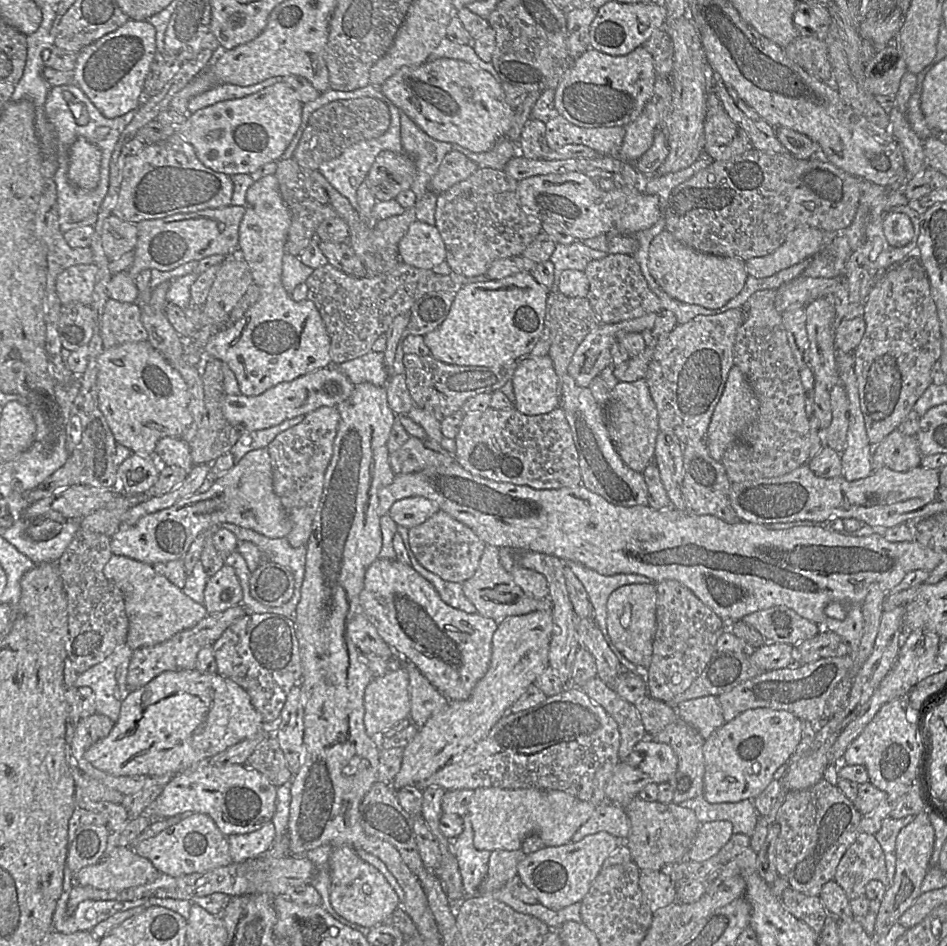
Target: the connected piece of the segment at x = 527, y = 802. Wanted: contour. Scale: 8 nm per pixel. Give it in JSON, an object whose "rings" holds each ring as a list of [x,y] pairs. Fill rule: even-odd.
{"rings":[[[480,788],[474,790],[465,816],[471,822],[476,849],[490,852],[517,851],[521,849],[523,840],[531,834],[537,835],[545,847],[558,847],[570,843],[573,835],[587,822],[596,807],[558,790]]]}

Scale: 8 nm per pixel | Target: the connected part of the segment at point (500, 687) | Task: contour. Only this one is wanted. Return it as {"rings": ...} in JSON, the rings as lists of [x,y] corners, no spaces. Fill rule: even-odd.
{"rings":[[[549,609],[498,620],[485,675],[468,699],[449,702],[445,709],[418,729],[416,736],[403,748],[401,767],[390,786],[398,791],[406,786],[418,785],[486,737],[548,666],[552,630],[553,618]]]}

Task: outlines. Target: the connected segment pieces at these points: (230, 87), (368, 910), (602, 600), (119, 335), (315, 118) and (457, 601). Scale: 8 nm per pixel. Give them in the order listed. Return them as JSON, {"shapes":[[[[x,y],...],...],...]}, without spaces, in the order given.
{"shapes":[[[[272,77],[250,86],[237,86],[233,84],[220,84],[212,89],[193,97],[187,108],[187,115],[212,106],[218,102],[239,99],[261,91],[275,83],[283,82],[284,77]]],[[[349,846],[334,848],[329,857],[331,894],[334,911],[346,920],[366,928],[383,924],[401,905],[400,897],[383,874],[359,856]]],[[[564,561],[564,563],[571,568],[573,573],[583,584],[593,608],[592,619],[602,631],[610,649],[620,663],[622,670],[636,671],[637,667],[622,656],[608,637],[606,628],[607,600],[610,594],[621,586],[654,582],[648,577],[639,574],[621,573],[605,576],[577,562]]],[[[109,299],[100,316],[99,334],[104,350],[146,341],[148,334],[141,320],[140,305]]],[[[362,97],[333,101],[312,113],[292,158],[300,166],[316,170],[323,162],[337,158],[352,145],[382,135],[389,125],[389,109],[379,99]]],[[[409,550],[412,568],[426,579],[439,594],[440,598],[449,606],[467,613],[475,613],[475,606],[468,600],[463,592],[460,582],[450,582],[443,580],[438,575],[425,569],[413,556]]]]}

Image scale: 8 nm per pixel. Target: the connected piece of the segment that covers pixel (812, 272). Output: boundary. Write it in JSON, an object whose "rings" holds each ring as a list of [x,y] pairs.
{"rings":[[[842,232],[833,234],[829,236],[826,246],[812,259],[804,260],[769,277],[756,278],[749,275],[742,290],[718,308],[719,314],[729,309],[742,307],[749,297],[759,290],[776,290],[782,284],[800,275],[823,278],[843,277],[850,252],[848,238]]]}

